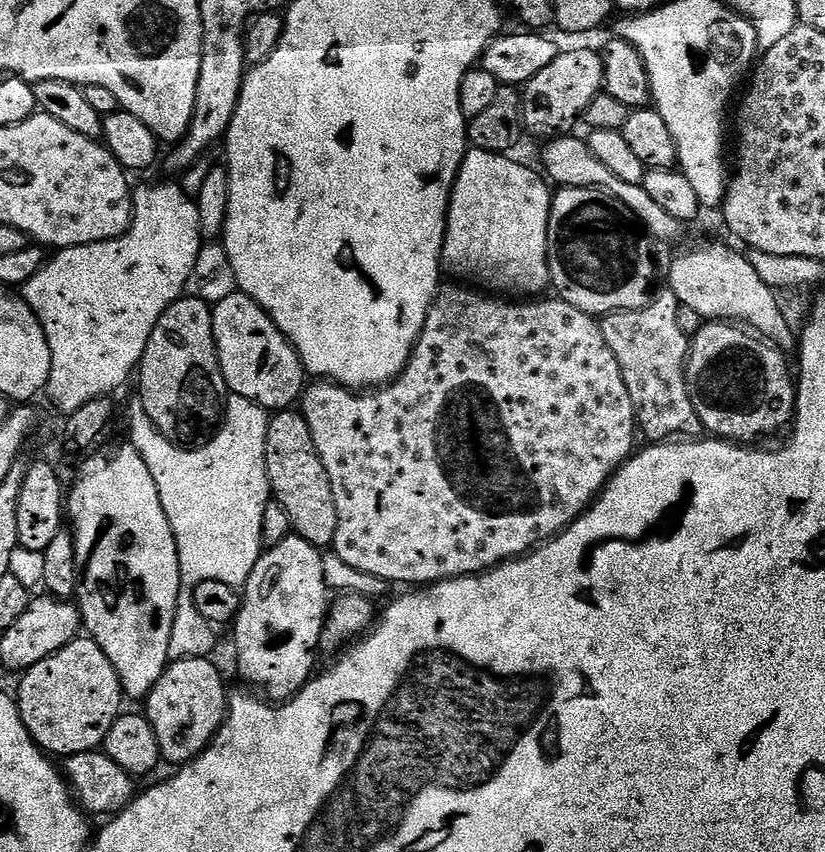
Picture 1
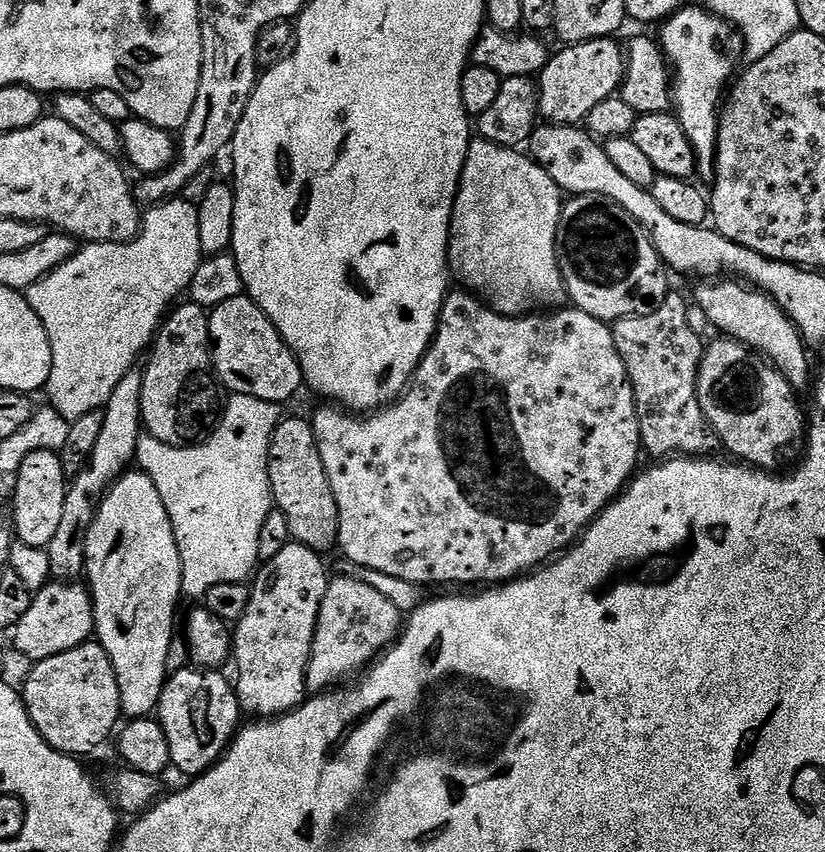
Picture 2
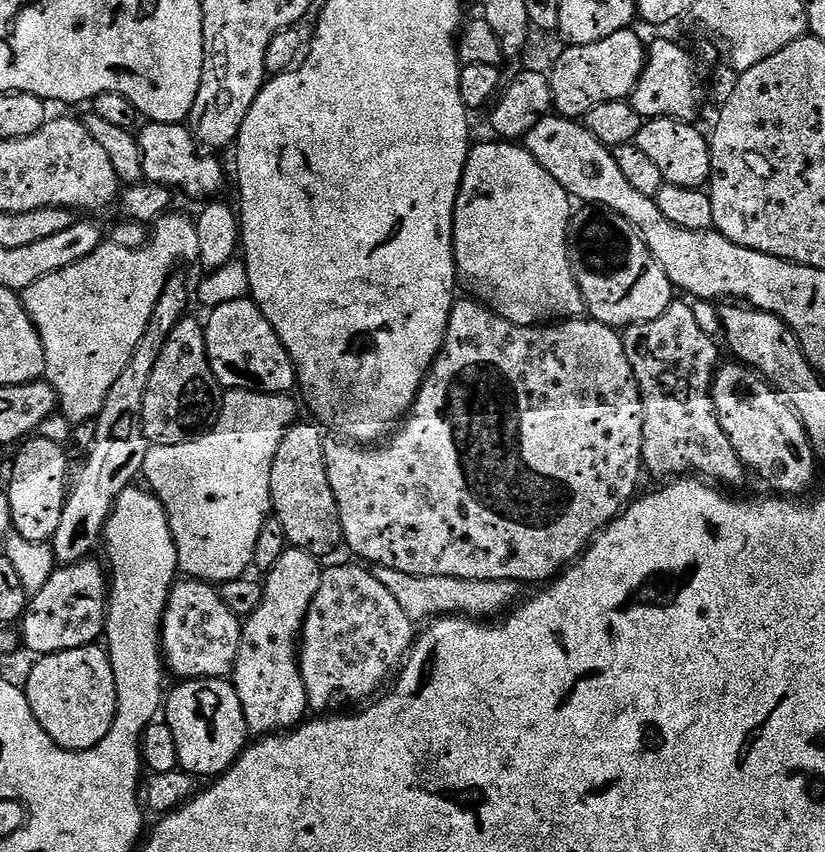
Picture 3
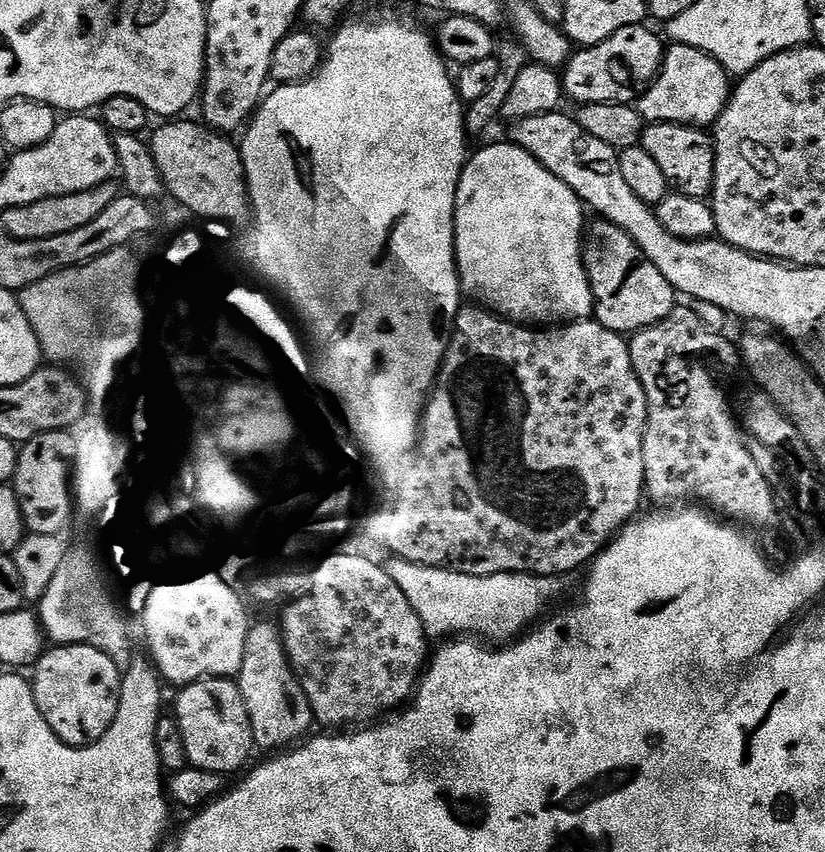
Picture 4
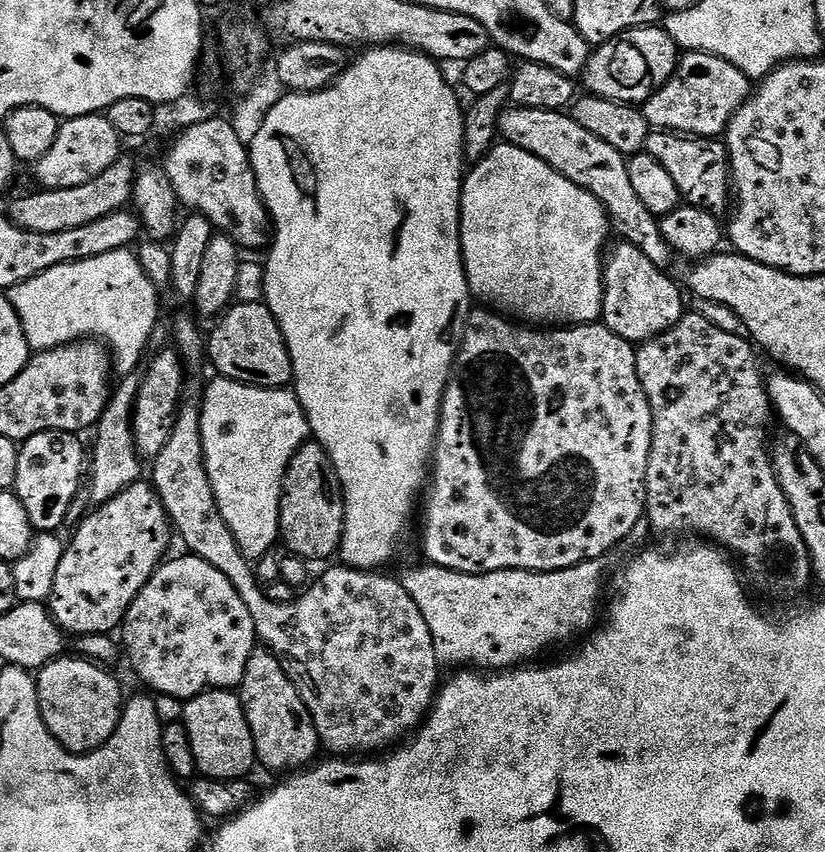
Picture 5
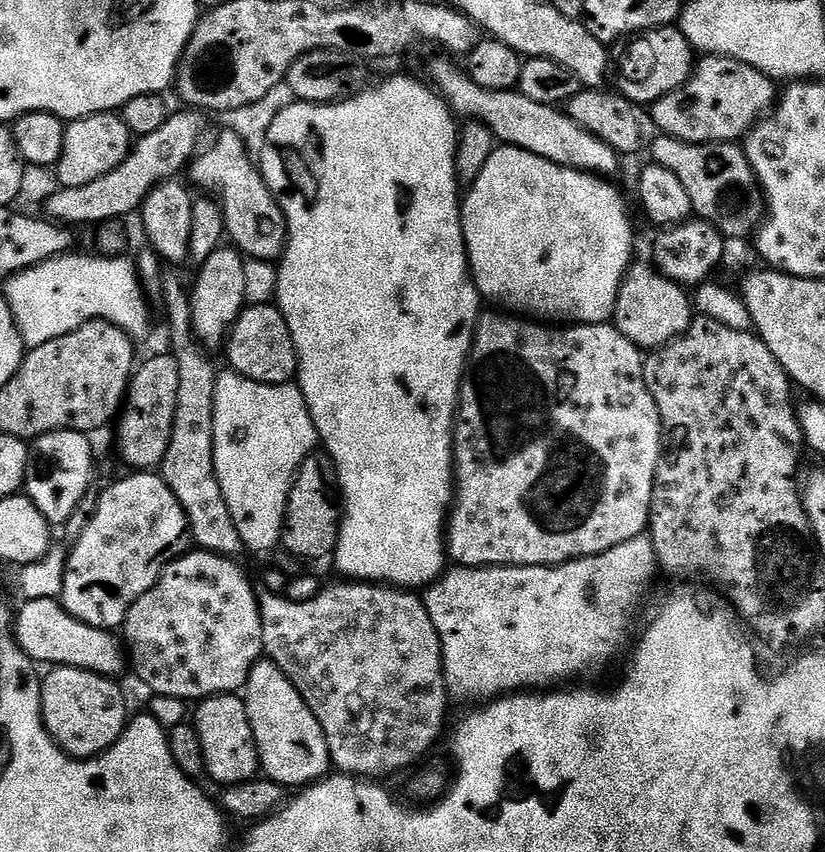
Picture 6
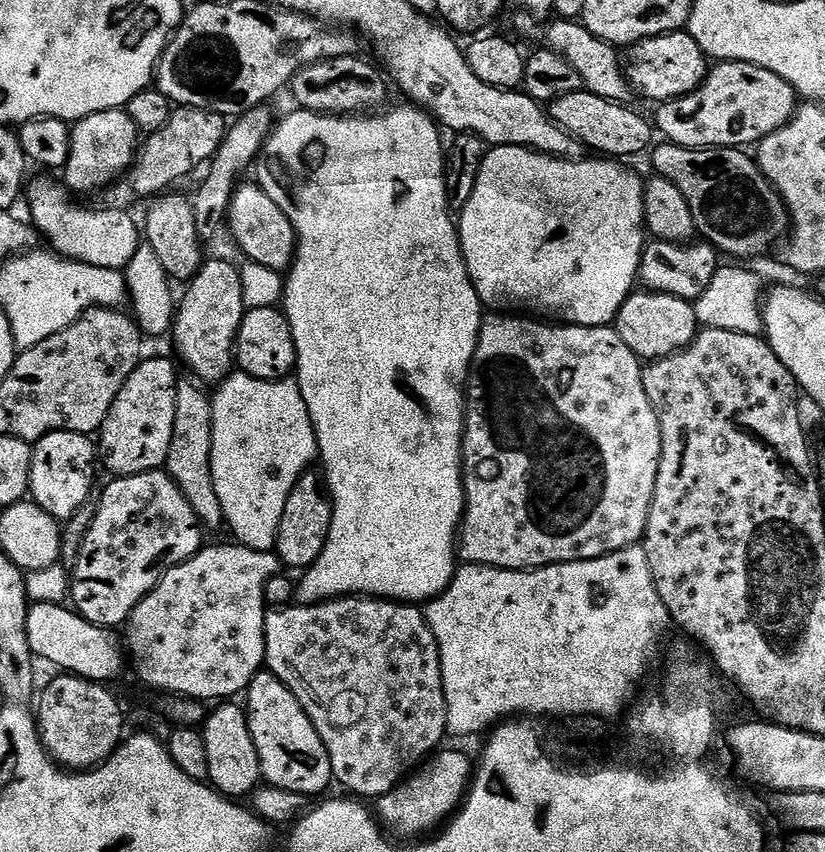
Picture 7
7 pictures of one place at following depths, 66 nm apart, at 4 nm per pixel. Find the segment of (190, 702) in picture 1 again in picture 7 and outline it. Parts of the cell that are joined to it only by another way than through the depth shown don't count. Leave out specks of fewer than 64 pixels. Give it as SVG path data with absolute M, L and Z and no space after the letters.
M224 702L207 713L202 725L204 741L206 742L206 758L210 761L208 780L211 787L229 798L251 797L255 788L261 787L260 763L258 750L254 750L254 738L250 738L248 713L243 707Z

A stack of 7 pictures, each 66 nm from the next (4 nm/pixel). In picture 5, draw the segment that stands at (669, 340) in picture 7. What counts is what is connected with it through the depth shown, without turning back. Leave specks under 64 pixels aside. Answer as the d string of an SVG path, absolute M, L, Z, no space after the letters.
M620 242L613 252L611 249L604 265L604 327L629 344L639 346L675 326L686 311L685 293L682 288L680 293L679 286L668 274L665 269L654 266L633 244Z

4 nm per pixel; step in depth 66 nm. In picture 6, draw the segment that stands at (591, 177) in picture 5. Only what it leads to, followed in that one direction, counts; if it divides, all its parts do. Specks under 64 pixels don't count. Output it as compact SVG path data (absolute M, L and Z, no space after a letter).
M440 59L444 60L436 60L428 68L427 79L434 85L435 91L443 96L457 117L485 124L501 145L521 148L563 168L579 168L581 172L591 172L605 178L612 178L619 170L622 160L618 153L610 146L606 146L606 142L594 138L594 134L582 130L582 126L574 123L559 107L530 102L530 98L526 98L518 90L511 92L486 90L475 84L467 71L460 69L459 72L451 64L453 63L451 59Z

